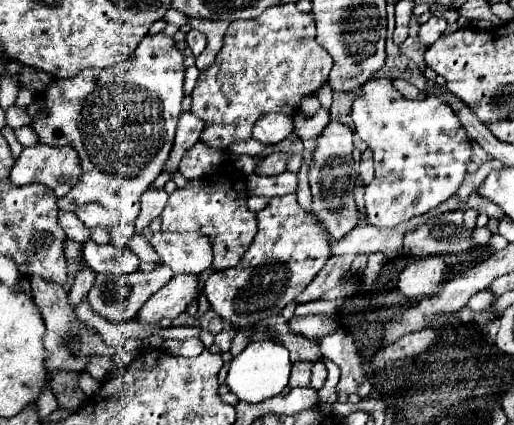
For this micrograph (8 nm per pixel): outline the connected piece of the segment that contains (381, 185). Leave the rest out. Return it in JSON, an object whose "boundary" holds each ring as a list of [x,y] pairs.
{"boundary":[[[370,79],[360,87],[360,93],[354,97],[352,121],[356,133],[368,143],[374,153],[376,175],[374,181],[364,189],[370,225],[396,227],[402,221],[428,213],[460,189],[466,177],[466,163],[472,159],[472,141],[466,135],[454,109],[446,101],[438,97],[410,101],[400,97],[390,79]]]}

